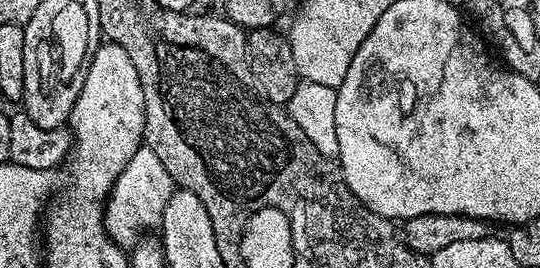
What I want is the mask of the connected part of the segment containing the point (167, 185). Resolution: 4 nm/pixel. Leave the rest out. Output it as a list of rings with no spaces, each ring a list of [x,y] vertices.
[[[145,145],[139,147],[137,153],[133,153],[129,165],[125,165],[125,169],[117,177],[110,195],[105,200],[103,226],[106,227],[108,236],[123,245],[126,244],[126,239],[134,240],[134,235],[146,227],[158,228],[163,221],[165,205],[176,187],[175,180],[165,169],[165,165],[161,165],[157,153],[153,153],[153,149]]]

